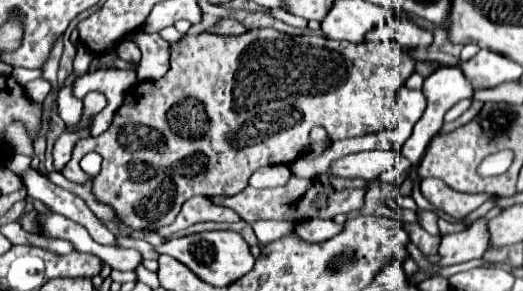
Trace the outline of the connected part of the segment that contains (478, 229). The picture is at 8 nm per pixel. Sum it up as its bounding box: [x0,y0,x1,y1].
[438,217,490,265]

